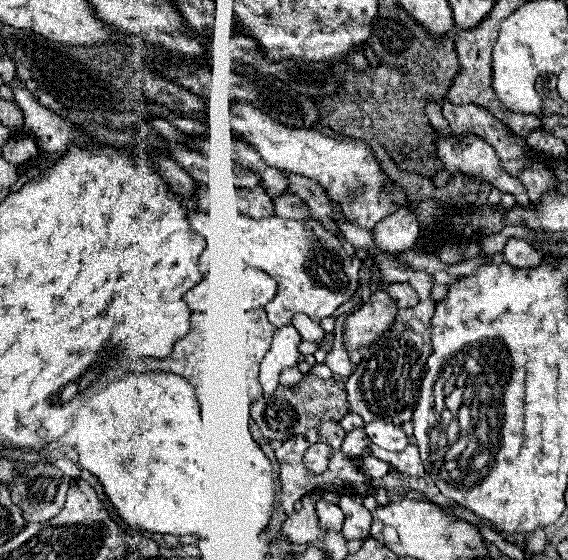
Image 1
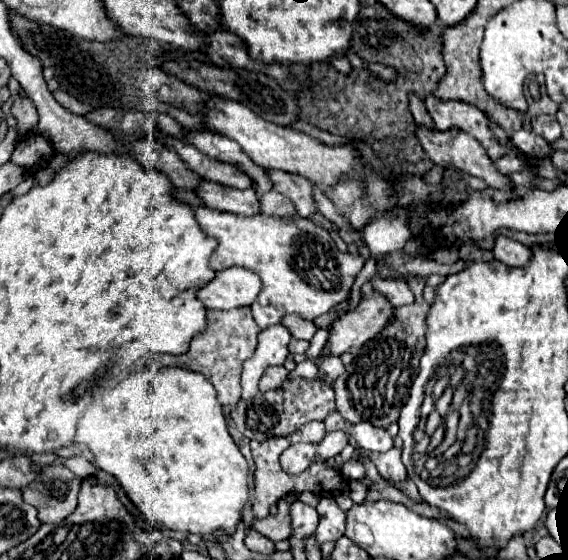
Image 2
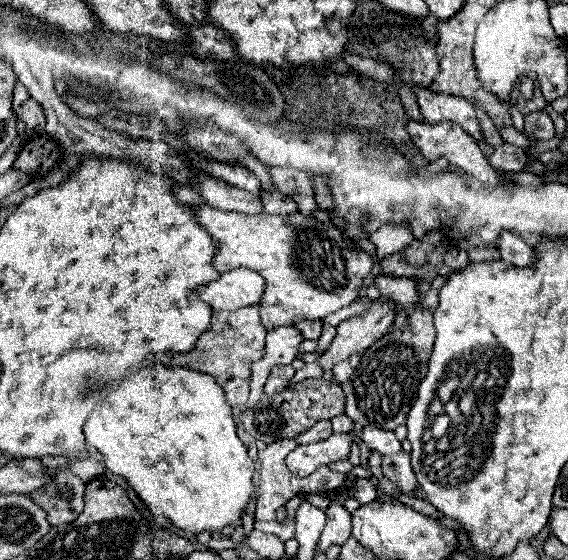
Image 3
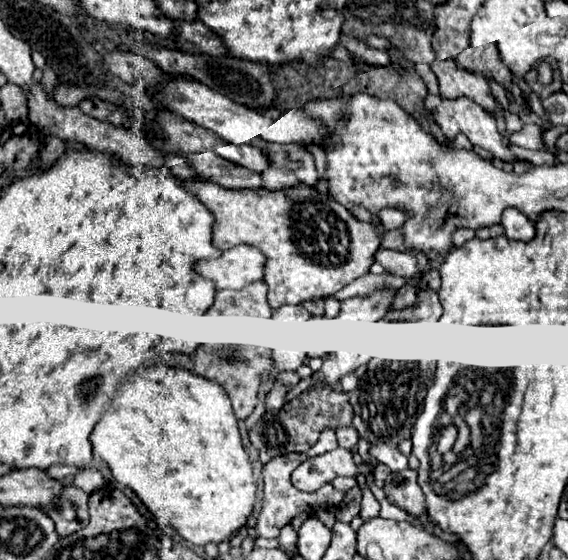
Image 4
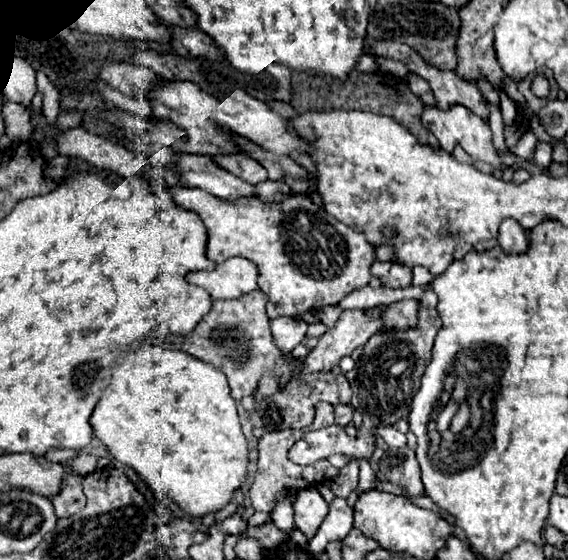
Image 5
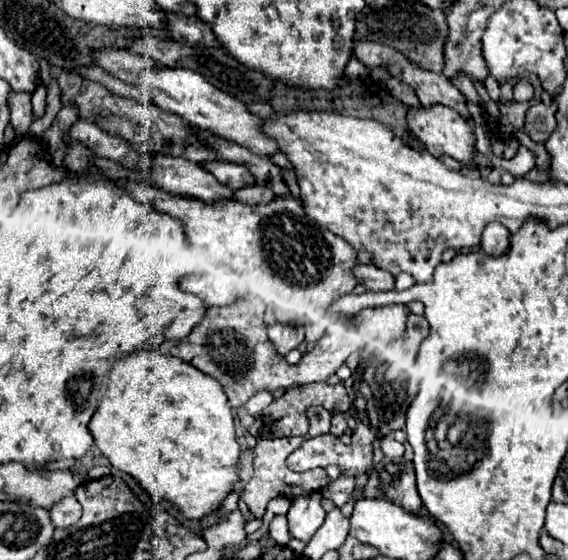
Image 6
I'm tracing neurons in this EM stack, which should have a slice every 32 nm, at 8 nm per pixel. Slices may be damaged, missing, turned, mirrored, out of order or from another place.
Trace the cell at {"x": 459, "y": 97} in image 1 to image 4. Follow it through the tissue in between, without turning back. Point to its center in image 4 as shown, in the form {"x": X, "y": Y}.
{"x": 479, "y": 54}

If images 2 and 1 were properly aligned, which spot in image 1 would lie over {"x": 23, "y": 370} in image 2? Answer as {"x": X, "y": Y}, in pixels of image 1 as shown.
{"x": 15, "y": 370}

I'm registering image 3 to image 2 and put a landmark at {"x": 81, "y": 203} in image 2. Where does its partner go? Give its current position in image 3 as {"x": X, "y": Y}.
{"x": 88, "y": 205}

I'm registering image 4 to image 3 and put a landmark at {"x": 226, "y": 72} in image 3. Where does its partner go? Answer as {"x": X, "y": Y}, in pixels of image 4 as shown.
{"x": 221, "y": 71}

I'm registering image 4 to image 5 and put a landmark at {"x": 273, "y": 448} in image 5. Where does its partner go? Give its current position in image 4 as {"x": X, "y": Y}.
{"x": 277, "y": 472}

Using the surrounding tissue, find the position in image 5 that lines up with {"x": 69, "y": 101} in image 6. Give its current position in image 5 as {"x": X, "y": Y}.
{"x": 65, "y": 110}

